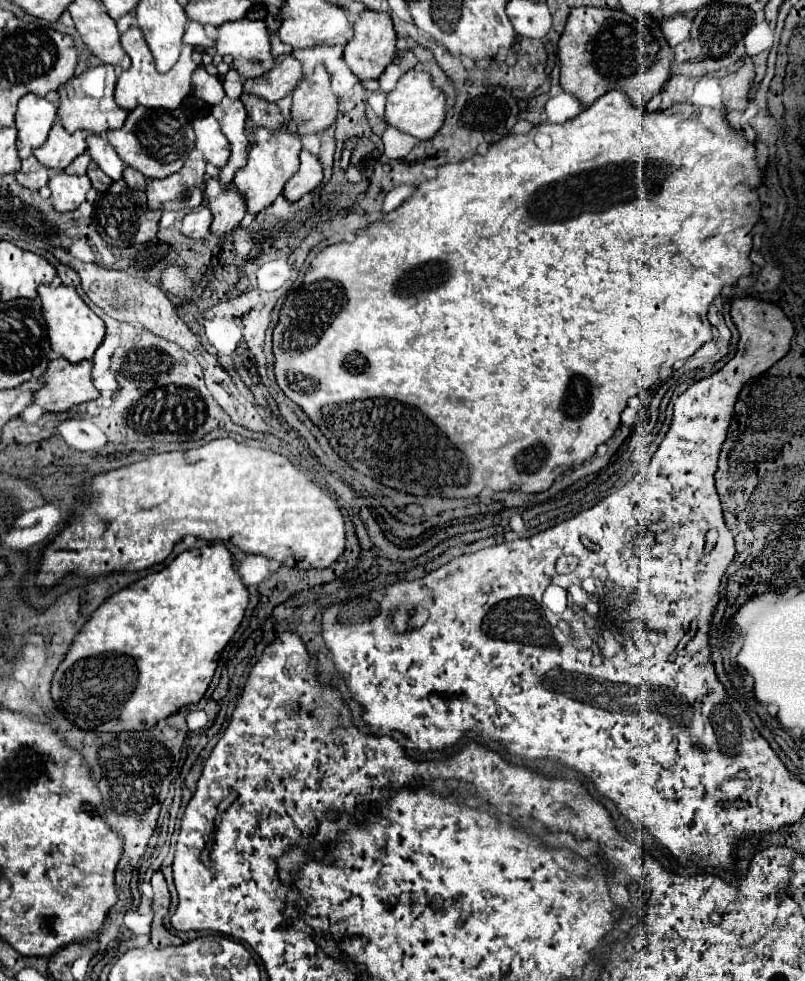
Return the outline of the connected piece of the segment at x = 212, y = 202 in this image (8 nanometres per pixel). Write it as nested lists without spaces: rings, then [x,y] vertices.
[[[208,179],[206,197],[214,217],[210,231],[218,235],[228,235],[230,231],[234,231],[240,225],[242,217],[246,215],[242,195],[238,195],[238,191],[234,191],[232,185],[230,185],[230,191],[222,191],[216,179]]]

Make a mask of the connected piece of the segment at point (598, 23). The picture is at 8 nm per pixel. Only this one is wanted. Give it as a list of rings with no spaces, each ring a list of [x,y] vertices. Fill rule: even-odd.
[[[576,7],[570,11],[564,33],[558,41],[562,65],[560,87],[572,93],[582,107],[592,105],[608,91],[622,91],[636,107],[644,107],[662,91],[670,77],[670,51],[656,21],[640,23],[632,15],[616,9]]]

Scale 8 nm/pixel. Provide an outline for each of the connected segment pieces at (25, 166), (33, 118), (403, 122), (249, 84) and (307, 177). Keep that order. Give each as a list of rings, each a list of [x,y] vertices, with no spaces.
[[[28,157],[22,161],[22,169],[16,173],[16,181],[26,187],[26,189],[32,189],[32,191],[38,191],[42,189],[50,179],[50,171],[38,163],[38,159],[34,157]]]
[[[24,95],[18,101],[16,111],[16,129],[18,129],[18,147],[40,147],[50,127],[56,119],[56,105],[46,97]]]
[[[410,69],[398,79],[398,85],[388,93],[384,119],[388,125],[392,125],[392,127],[396,127],[396,129],[420,139],[420,141],[426,141],[426,139],[434,137],[434,133],[444,123],[444,103],[446,103],[444,95],[440,89],[436,89],[432,85],[430,73]]]
[[[290,55],[278,57],[276,65],[266,71],[266,75],[256,77],[256,79],[246,79],[244,83],[244,95],[254,95],[264,101],[280,101],[286,97],[296,83],[300,81],[302,65]]]
[[[308,151],[300,153],[300,169],[296,175],[286,183],[284,197],[288,201],[298,201],[302,195],[314,191],[322,183],[322,165],[320,161],[310,155]]]

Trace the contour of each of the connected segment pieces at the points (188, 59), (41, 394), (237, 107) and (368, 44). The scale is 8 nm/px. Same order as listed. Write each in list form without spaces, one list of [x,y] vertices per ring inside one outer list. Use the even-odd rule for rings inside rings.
[[[132,27],[128,29],[126,33],[122,33],[120,37],[122,41],[122,47],[124,51],[130,55],[132,59],[132,67],[128,71],[124,71],[120,77],[118,77],[118,83],[116,83],[116,93],[114,93],[114,99],[116,103],[124,109],[124,111],[132,111],[136,109],[138,105],[144,105],[144,107],[166,107],[166,109],[176,109],[184,99],[191,93],[191,78],[192,71],[198,67],[192,59],[192,47],[190,45],[184,45],[182,47],[182,55],[178,59],[178,63],[168,71],[168,73],[158,73],[156,67],[154,67],[154,59],[152,59],[152,53],[140,33],[138,27]]]
[[[62,357],[50,361],[42,375],[44,387],[34,393],[34,403],[50,413],[60,413],[96,399],[98,389],[92,385],[90,371],[92,361],[82,361],[78,365],[72,365]]]
[[[222,99],[220,105],[216,105],[212,109],[214,119],[220,123],[222,133],[226,135],[226,139],[230,141],[230,161],[226,163],[226,167],[220,169],[218,173],[218,181],[224,189],[228,189],[228,185],[232,183],[234,175],[238,169],[242,169],[246,165],[246,149],[248,149],[248,139],[244,135],[244,121],[246,121],[246,109],[242,105],[242,101],[238,99]]]
[[[366,9],[358,15],[354,21],[354,35],[350,43],[344,47],[344,57],[352,73],[366,81],[366,79],[378,79],[388,63],[394,61],[396,57],[396,31],[392,25],[392,17],[388,13],[378,13],[372,9]]]

